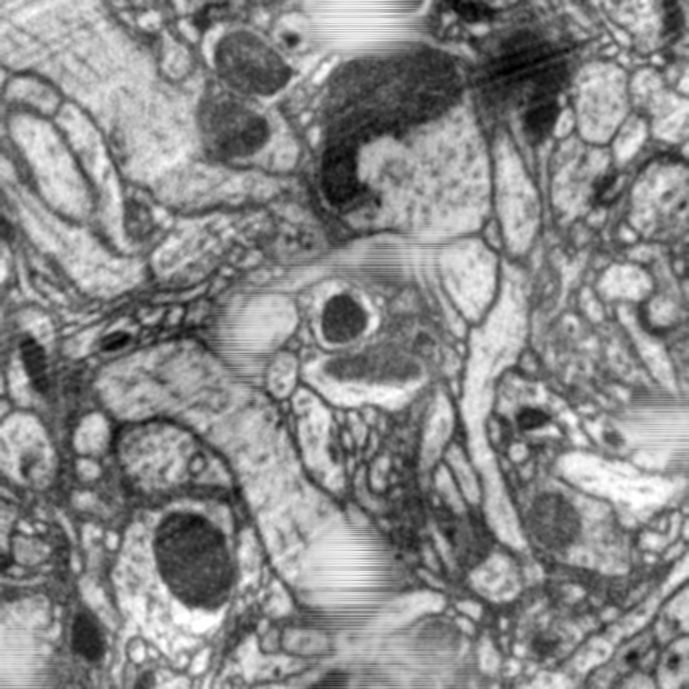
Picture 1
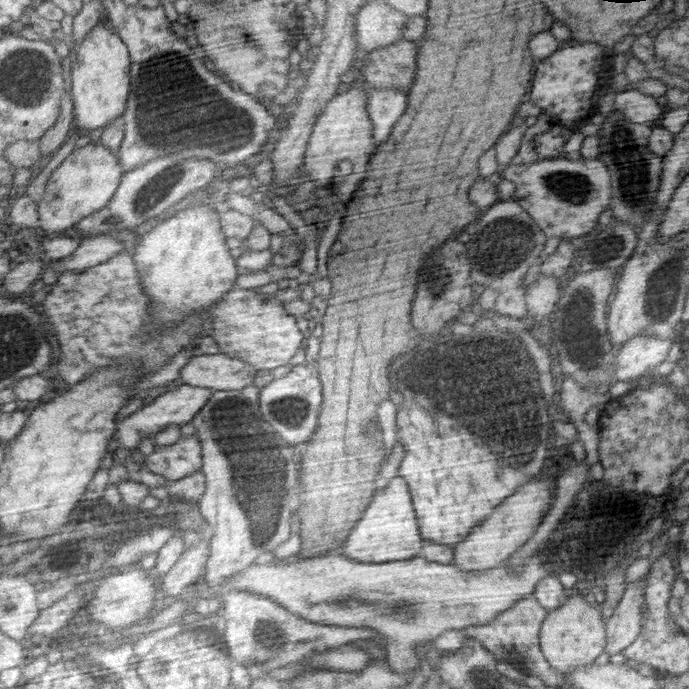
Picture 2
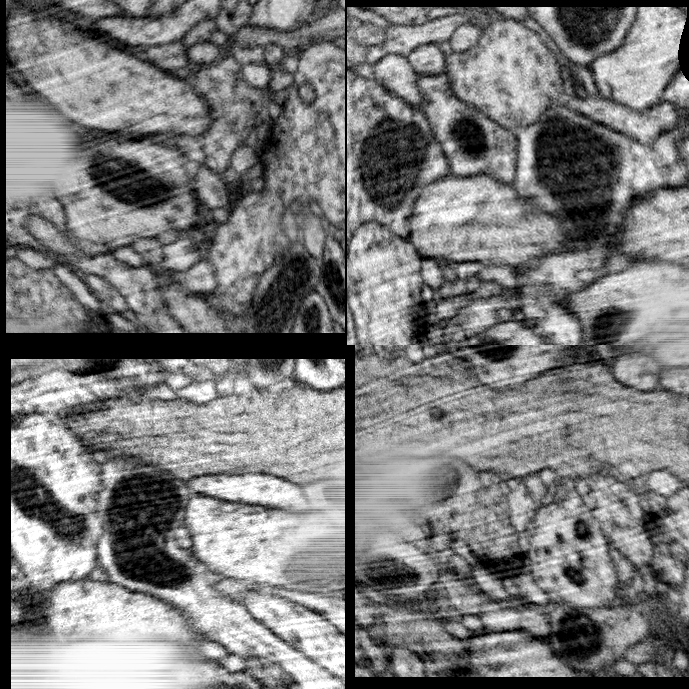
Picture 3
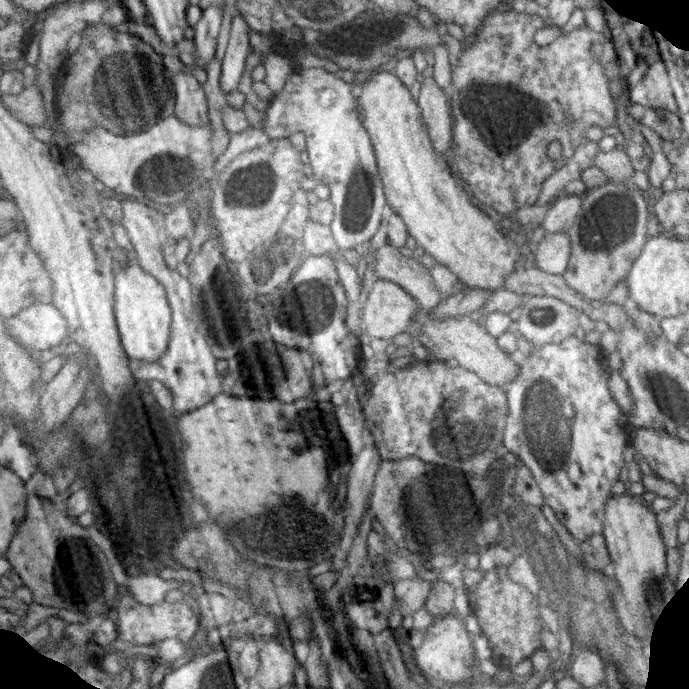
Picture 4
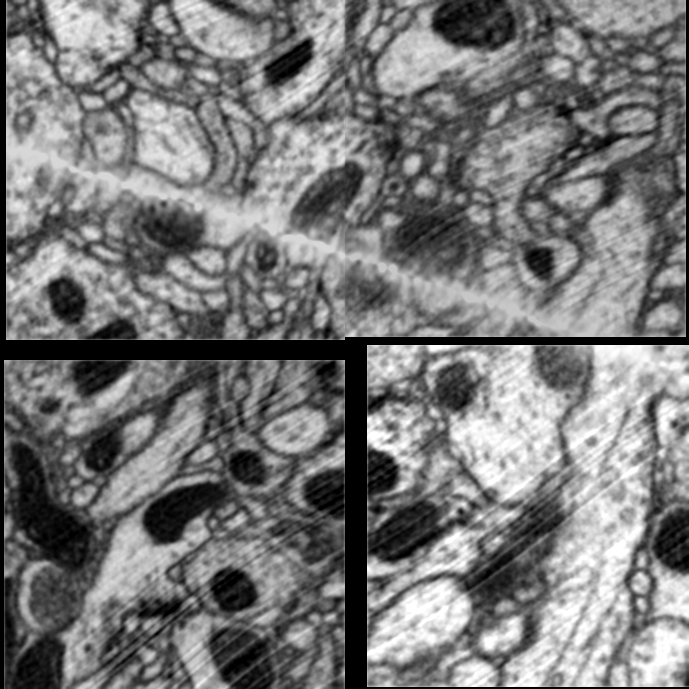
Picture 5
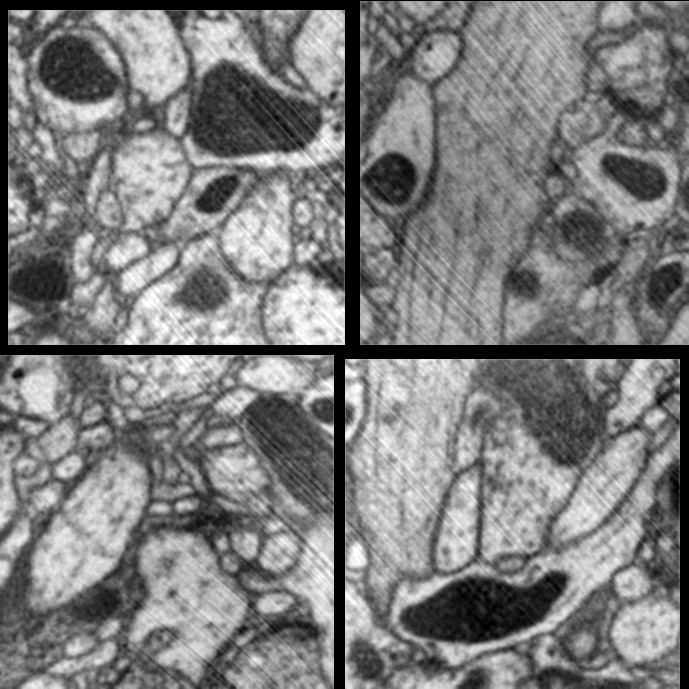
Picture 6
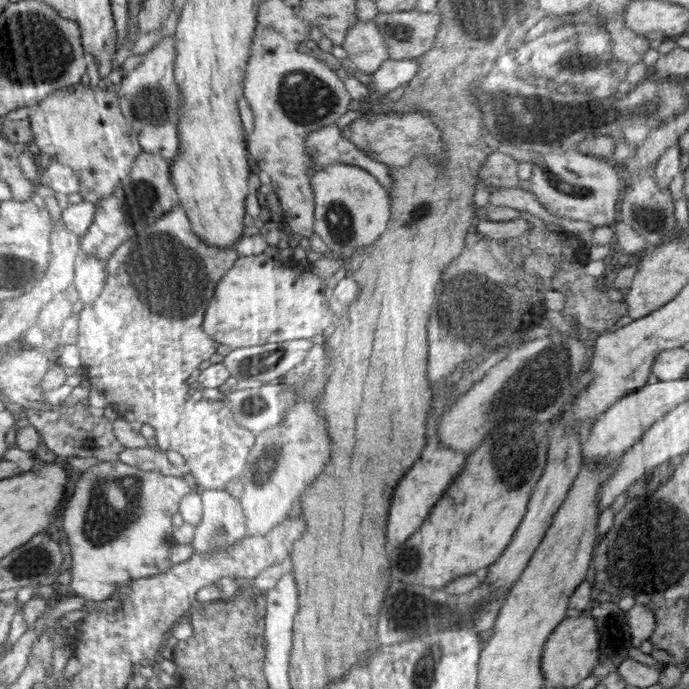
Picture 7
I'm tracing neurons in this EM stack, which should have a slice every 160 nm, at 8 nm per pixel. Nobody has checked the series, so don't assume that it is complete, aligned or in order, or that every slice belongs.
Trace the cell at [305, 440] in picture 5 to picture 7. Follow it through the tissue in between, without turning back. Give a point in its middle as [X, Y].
[257, 304]

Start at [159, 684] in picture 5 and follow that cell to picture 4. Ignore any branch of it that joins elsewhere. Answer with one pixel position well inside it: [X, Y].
[206, 31]

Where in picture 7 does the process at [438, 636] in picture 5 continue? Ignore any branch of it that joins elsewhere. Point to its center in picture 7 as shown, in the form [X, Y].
[415, 497]

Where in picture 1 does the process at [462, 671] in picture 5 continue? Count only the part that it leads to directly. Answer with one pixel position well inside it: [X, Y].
[628, 282]

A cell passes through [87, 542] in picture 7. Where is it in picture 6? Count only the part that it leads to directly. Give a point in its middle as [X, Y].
[184, 590]

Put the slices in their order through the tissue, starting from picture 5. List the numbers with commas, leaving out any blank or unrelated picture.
5, 4, 1, 2, 6, 3, 7

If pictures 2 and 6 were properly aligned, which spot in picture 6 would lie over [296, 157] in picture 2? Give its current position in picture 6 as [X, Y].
[366, 130]

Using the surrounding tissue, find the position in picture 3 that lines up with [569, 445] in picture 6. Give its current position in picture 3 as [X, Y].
[313, 571]

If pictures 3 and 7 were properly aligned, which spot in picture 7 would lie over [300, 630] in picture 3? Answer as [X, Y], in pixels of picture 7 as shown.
[592, 454]

